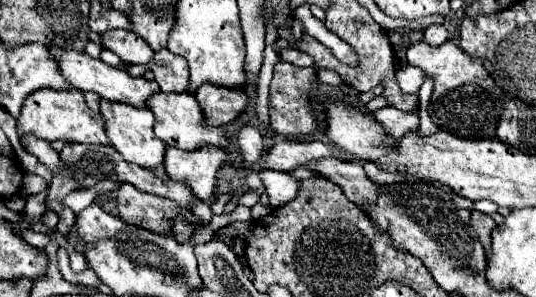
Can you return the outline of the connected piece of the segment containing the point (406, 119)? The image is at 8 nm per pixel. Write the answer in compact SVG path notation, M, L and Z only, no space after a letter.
M383 107L383 109L375 111L373 117L377 117L377 121L385 129L385 133L389 137L393 137L395 141L401 141L407 133L419 129L419 115L417 115L417 111L407 113L407 111L399 111L395 107Z

